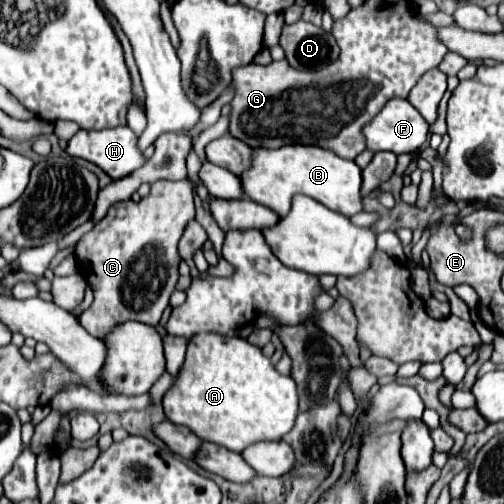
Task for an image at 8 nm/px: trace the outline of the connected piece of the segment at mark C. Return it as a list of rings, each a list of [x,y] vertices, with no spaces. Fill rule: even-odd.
[[[156,181],[148,197],[138,203],[132,199],[110,207],[106,219],[88,231],[74,249],[78,269],[94,291],[92,305],[80,315],[82,327],[90,335],[104,337],[108,331],[128,319],[158,325],[162,311],[168,305],[170,295],[178,283],[178,239],[186,229],[186,223],[194,219],[192,185],[184,181]],[[134,271],[138,277],[134,277]],[[164,275],[166,277],[152,277]]]

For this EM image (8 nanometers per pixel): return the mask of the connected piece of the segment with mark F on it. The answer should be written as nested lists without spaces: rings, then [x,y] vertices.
[[[390,99],[384,109],[364,127],[368,149],[414,153],[428,139],[426,119],[412,107],[408,99]]]

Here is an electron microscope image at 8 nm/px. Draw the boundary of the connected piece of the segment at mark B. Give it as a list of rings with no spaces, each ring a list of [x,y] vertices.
[[[284,145],[280,149],[266,149],[256,147],[254,163],[246,175],[240,175],[244,195],[252,201],[270,207],[280,217],[284,217],[290,209],[290,201],[296,193],[304,193],[328,209],[342,213],[346,217],[356,215],[362,211],[362,197],[360,197],[360,183],[362,183],[362,169],[348,159],[338,157],[334,151],[318,147],[318,145]]]

